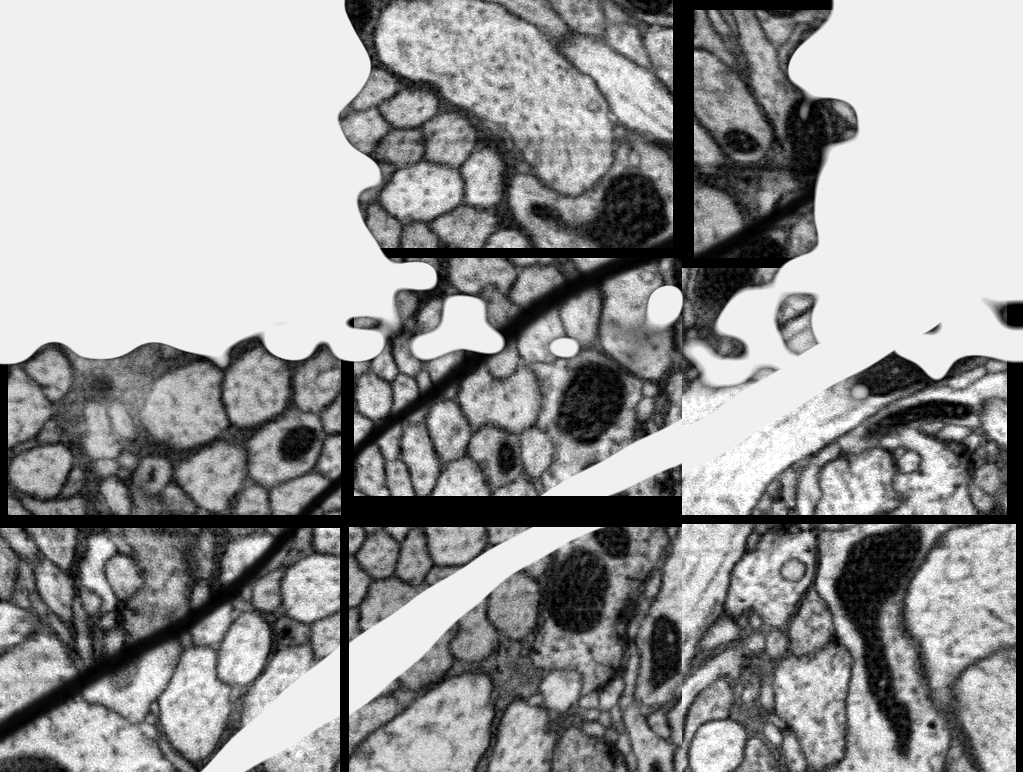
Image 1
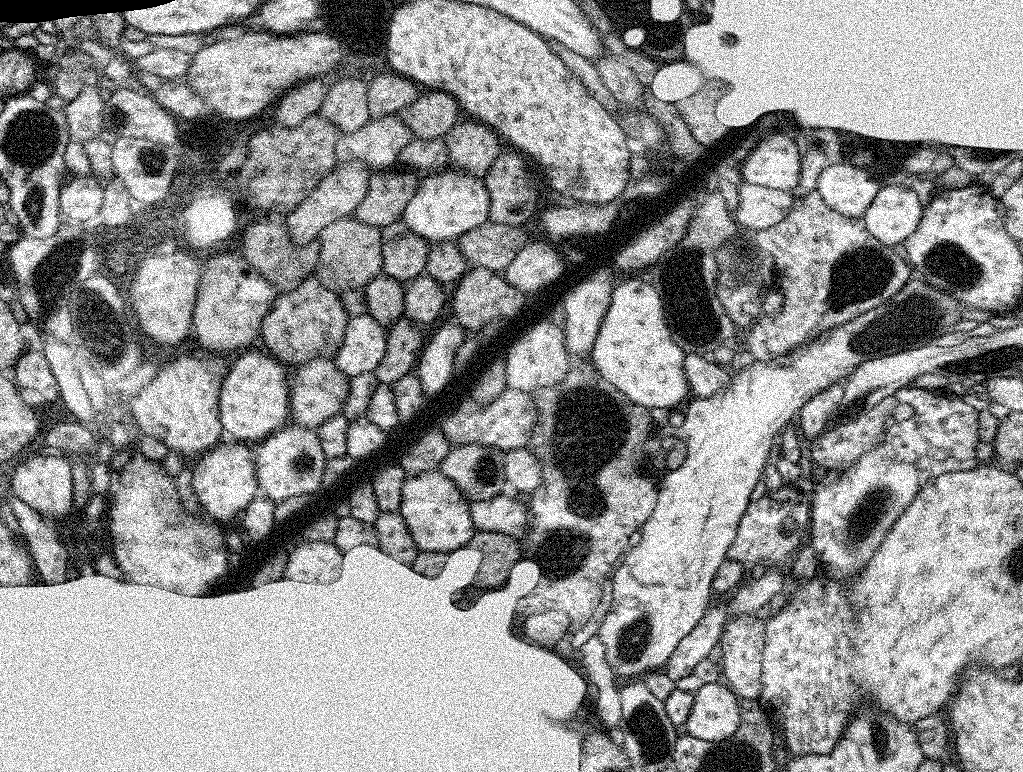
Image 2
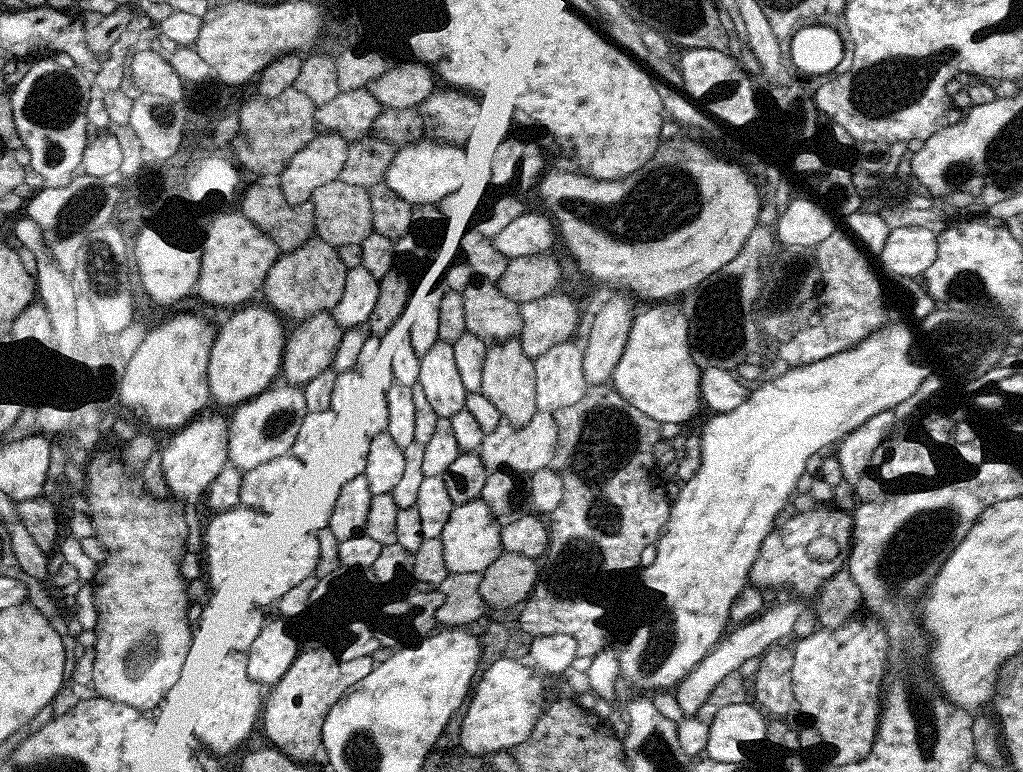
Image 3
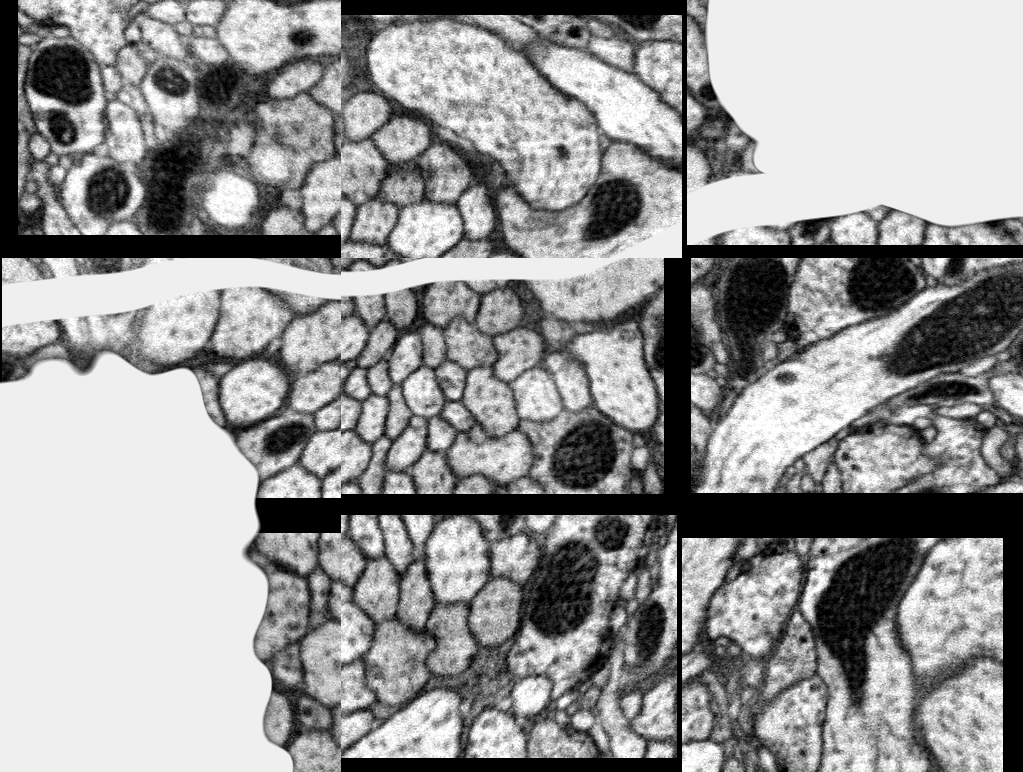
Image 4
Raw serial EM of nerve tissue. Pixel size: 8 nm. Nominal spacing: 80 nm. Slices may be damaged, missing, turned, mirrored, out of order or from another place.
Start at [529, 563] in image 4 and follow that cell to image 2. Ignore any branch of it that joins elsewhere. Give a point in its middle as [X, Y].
[504, 516]

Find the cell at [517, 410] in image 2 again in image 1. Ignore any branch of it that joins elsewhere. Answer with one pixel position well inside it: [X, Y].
[516, 405]

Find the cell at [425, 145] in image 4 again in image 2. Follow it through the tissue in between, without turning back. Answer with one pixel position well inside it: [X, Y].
[430, 117]

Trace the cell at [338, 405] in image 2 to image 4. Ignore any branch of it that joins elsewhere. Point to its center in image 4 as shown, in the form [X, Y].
[316, 391]

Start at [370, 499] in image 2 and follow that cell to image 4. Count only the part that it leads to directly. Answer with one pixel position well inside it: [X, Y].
[398, 546]

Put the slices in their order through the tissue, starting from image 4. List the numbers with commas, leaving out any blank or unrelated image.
4, 1, 3, 2

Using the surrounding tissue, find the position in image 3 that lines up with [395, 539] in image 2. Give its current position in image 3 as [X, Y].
[432, 558]

